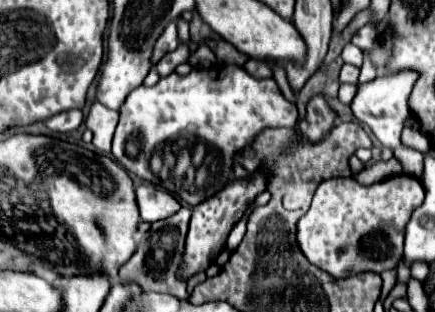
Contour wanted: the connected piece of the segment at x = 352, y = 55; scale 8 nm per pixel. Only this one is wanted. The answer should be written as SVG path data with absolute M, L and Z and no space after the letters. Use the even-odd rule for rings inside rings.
M347 43L347 45L345 45L341 57L343 57L345 63L351 63L351 65L361 67L361 49L359 49L359 47L353 47L353 43Z

